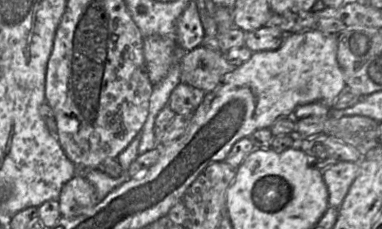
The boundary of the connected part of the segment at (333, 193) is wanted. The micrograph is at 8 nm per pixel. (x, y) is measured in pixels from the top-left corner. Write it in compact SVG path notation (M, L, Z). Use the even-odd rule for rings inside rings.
M339 162L322 170L328 189L328 204L340 208L359 171L359 163Z

